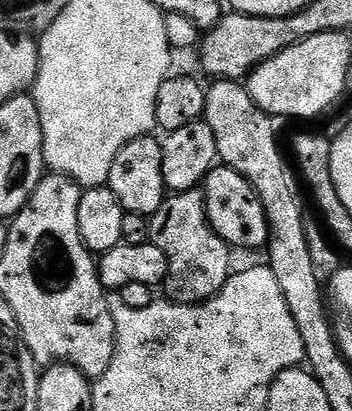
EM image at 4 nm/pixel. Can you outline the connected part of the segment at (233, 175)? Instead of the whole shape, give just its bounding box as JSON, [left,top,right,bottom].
[201,165,269,251]

